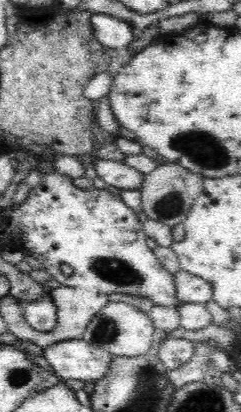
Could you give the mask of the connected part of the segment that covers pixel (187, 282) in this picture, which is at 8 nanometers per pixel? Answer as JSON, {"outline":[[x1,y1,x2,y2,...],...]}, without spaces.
{"outline":[[179,270,173,274,177,298,181,303,205,304,213,299,213,286,203,277]]}

